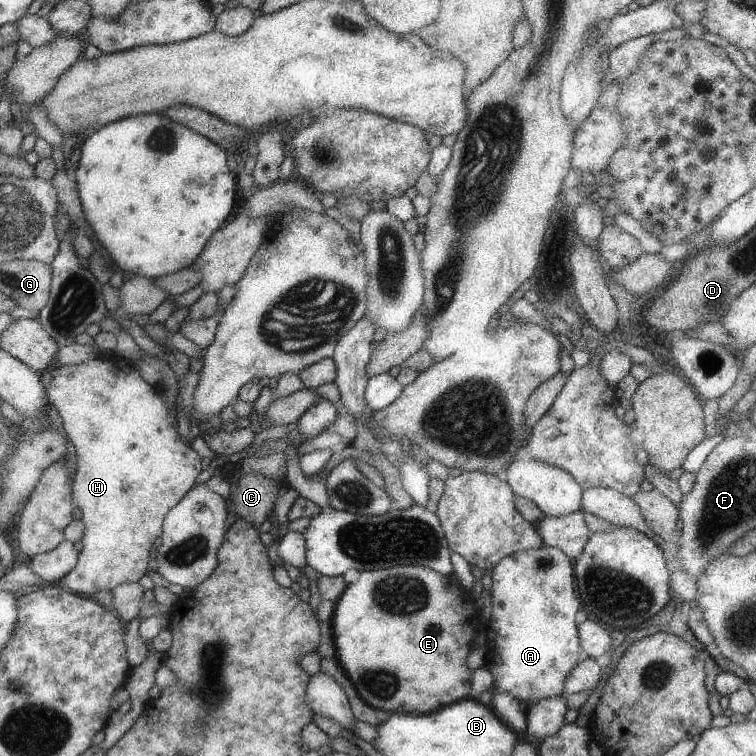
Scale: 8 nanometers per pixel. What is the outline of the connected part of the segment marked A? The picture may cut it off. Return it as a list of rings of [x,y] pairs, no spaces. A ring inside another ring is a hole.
[[[543,544],[536,550],[530,548],[506,556],[490,571],[492,588],[486,602],[491,604],[492,614],[485,634],[488,653],[483,666],[494,676],[492,689],[508,692],[528,707],[540,700],[563,694],[566,678],[571,675],[574,666],[587,657],[580,646],[578,626],[574,620],[576,612],[580,610],[580,600],[576,600],[576,570],[572,570],[570,559],[562,550]]]

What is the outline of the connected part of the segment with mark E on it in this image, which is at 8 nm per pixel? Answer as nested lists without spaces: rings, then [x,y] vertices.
[[[398,565],[394,568],[386,568],[386,570],[367,570],[361,572],[358,580],[350,583],[341,598],[337,600],[333,617],[329,621],[335,650],[334,656],[344,674],[355,687],[357,694],[370,707],[393,713],[430,714],[430,712],[437,711],[453,702],[461,701],[462,698],[469,698],[472,670],[466,668],[466,656],[470,652],[470,644],[472,644],[472,636],[474,636],[474,624],[470,622],[472,616],[474,616],[474,612],[472,610],[468,612],[466,594],[460,590],[454,574],[444,576],[444,574],[438,574],[434,570],[428,570],[428,568],[418,565]]]

